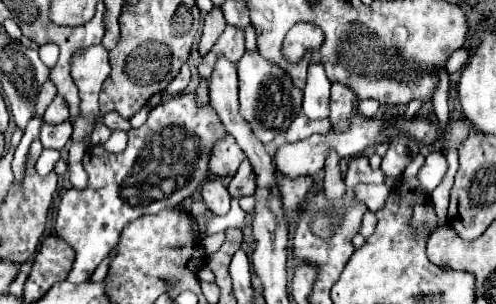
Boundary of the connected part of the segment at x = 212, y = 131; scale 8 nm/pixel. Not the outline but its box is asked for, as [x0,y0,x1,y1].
[55,93,223,283]

